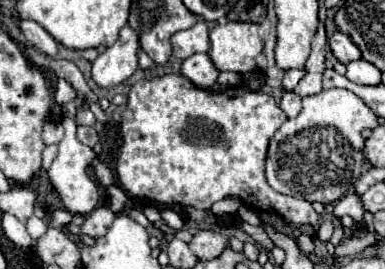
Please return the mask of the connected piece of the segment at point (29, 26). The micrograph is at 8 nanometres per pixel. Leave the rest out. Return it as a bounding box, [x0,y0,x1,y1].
[19,19,57,57]

